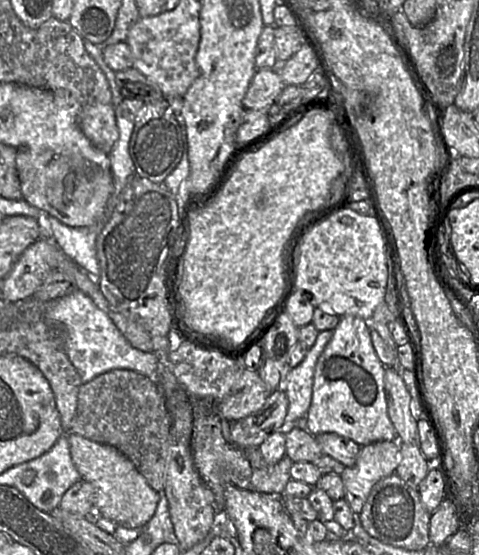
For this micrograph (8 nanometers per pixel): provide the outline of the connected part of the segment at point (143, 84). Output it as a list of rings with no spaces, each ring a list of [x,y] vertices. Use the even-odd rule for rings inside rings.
[[[136,68],[115,72],[115,82],[124,98],[138,99],[144,103],[166,98],[160,87]]]

